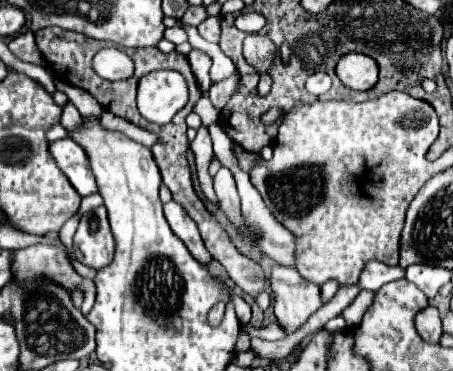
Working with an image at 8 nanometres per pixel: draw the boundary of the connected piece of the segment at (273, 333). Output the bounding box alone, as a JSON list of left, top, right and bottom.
[244,324,282,340]

